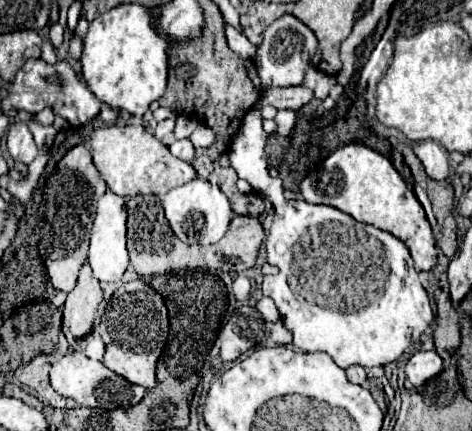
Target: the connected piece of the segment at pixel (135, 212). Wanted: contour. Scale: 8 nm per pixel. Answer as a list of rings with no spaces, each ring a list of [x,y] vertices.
[[[156,195],[146,197],[132,197],[126,201],[128,207],[128,253],[130,263],[136,269],[138,275],[150,277],[153,275],[164,275],[170,272],[193,271],[196,268],[208,268],[203,270],[221,269],[230,273],[242,273],[250,269],[256,263],[258,249],[264,241],[264,229],[256,217],[232,217],[228,231],[220,241],[214,245],[197,246],[182,243],[174,231],[170,229],[164,209],[160,205],[160,199]]]

